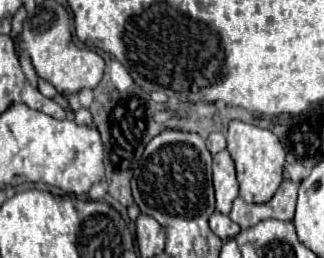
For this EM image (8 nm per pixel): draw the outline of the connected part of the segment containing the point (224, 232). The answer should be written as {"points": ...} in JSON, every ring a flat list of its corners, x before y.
{"points":[[213,212,213,214,211,214,209,226,211,226,211,230,213,230,221,240,227,240,229,236,235,236,235,234,241,230,229,216,225,216,225,214,221,214,221,212]]}

